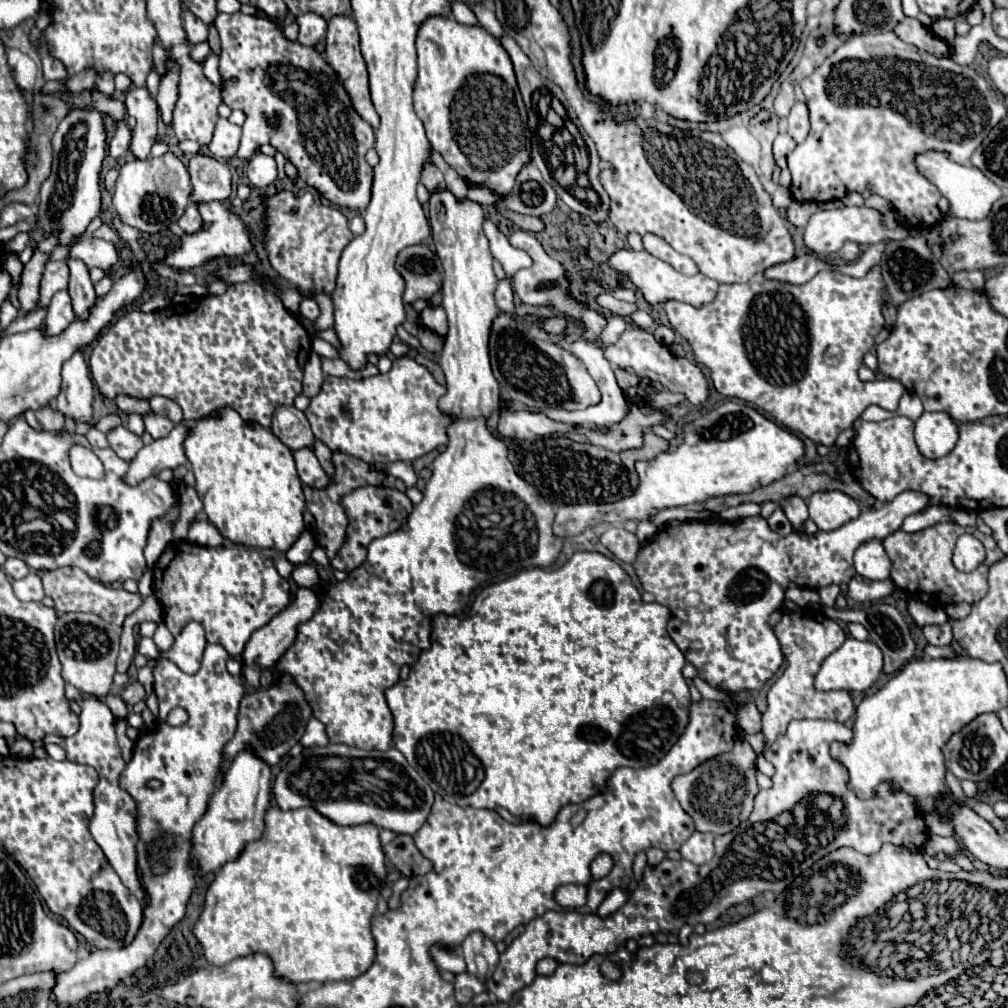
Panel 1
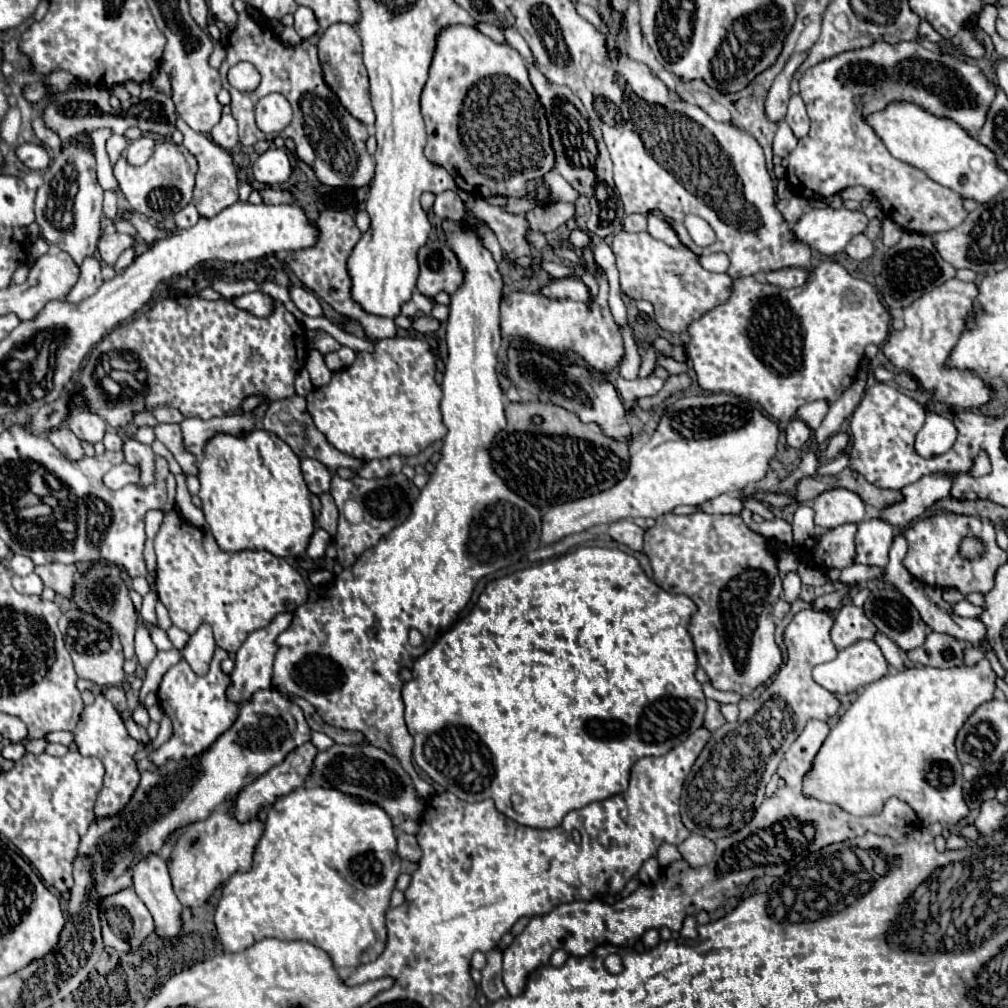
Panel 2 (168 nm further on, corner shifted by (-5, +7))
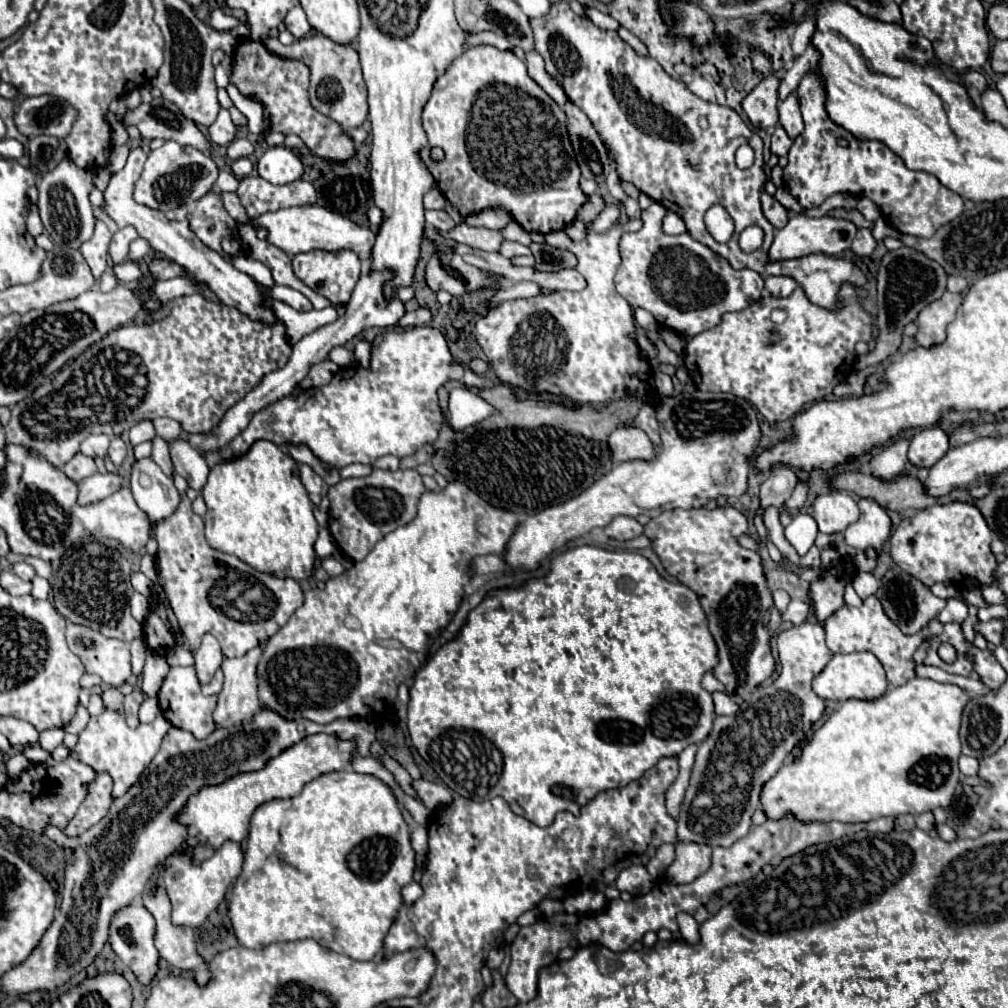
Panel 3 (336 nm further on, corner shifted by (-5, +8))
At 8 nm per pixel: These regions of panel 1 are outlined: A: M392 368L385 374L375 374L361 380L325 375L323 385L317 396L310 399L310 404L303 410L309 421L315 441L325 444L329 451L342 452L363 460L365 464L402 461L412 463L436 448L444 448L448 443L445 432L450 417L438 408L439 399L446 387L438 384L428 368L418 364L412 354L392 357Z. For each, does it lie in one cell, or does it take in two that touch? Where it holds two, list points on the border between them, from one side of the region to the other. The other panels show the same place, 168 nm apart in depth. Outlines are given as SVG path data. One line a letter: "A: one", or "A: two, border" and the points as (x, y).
A: one

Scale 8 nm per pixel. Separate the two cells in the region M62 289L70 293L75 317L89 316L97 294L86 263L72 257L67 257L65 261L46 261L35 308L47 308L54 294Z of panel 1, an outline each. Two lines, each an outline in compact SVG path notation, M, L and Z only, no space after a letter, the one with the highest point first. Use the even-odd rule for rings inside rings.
M67 257L65 262L69 268L67 290L70 293L75 317L86 318L89 316L89 309L97 297L88 266L82 260L72 257Z
M46 261L39 287L39 297L35 308L47 308L56 292L68 289L69 268L65 261Z

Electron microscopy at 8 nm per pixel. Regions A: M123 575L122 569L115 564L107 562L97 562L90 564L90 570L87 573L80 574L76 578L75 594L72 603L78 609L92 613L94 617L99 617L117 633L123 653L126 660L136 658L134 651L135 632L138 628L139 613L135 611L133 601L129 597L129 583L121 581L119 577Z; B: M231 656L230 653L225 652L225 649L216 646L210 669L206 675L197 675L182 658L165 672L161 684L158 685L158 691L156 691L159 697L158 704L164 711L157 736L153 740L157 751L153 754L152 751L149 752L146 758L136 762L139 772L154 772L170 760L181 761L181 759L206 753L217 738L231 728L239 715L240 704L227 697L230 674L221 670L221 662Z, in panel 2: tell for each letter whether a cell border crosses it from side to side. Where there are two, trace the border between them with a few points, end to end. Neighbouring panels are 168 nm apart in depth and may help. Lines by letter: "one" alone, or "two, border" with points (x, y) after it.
A: one
B: two, border (164, 714), (171, 721), (171, 734), (165, 742), (156, 745)

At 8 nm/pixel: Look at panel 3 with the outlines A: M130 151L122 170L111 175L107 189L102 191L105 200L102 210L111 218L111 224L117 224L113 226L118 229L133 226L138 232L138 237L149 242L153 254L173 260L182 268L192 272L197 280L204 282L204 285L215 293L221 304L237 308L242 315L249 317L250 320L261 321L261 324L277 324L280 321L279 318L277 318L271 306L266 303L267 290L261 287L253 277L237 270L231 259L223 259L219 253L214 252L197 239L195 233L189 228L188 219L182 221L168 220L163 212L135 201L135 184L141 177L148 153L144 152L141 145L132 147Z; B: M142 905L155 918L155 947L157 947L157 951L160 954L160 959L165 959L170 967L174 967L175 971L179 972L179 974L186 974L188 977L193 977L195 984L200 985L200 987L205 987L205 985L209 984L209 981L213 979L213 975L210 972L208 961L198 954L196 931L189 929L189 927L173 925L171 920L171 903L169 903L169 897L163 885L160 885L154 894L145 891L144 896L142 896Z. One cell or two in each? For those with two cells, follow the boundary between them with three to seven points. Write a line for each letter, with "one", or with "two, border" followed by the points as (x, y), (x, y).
A: one
B: one

